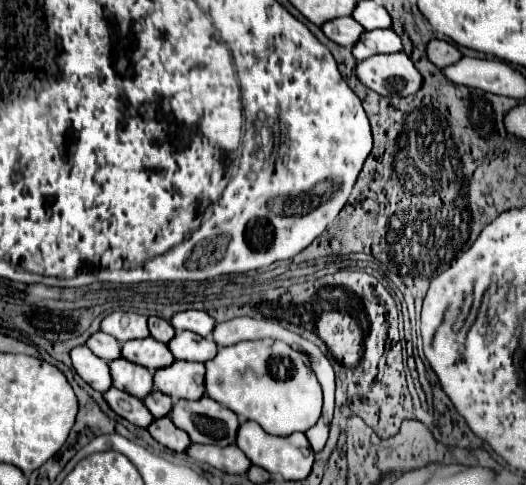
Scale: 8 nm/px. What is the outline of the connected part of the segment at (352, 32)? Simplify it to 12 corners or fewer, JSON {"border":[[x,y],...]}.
{"border":[[337,18],[321,28],[339,46],[353,48],[365,32],[353,18]]}

